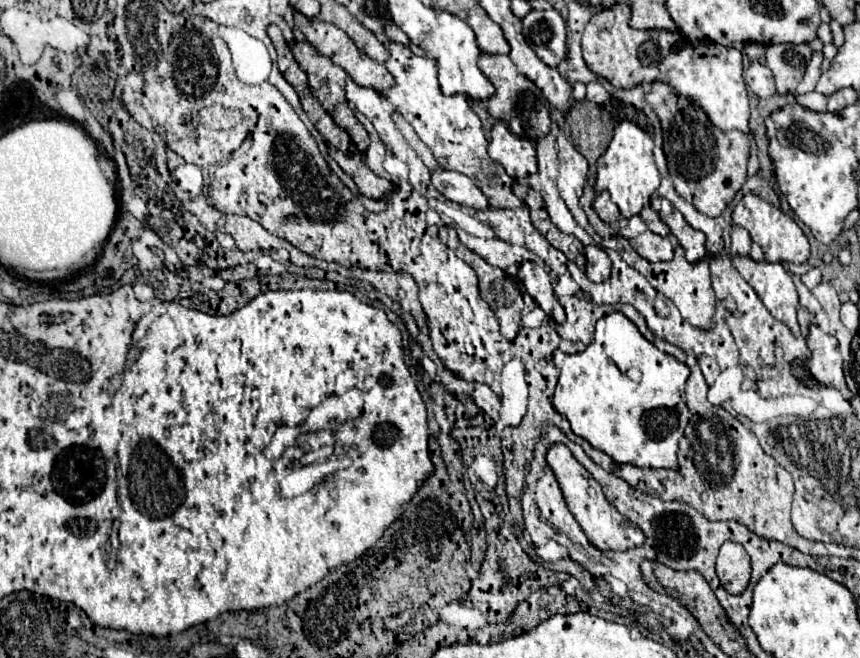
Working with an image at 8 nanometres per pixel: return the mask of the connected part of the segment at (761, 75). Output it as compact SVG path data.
M759 62L751 64L751 66L745 70L743 78L745 78L747 88L749 88L751 92L755 92L759 98L769 98L769 96L777 94L777 90L775 90L775 80L773 80L771 70L769 70L767 66L759 64Z

